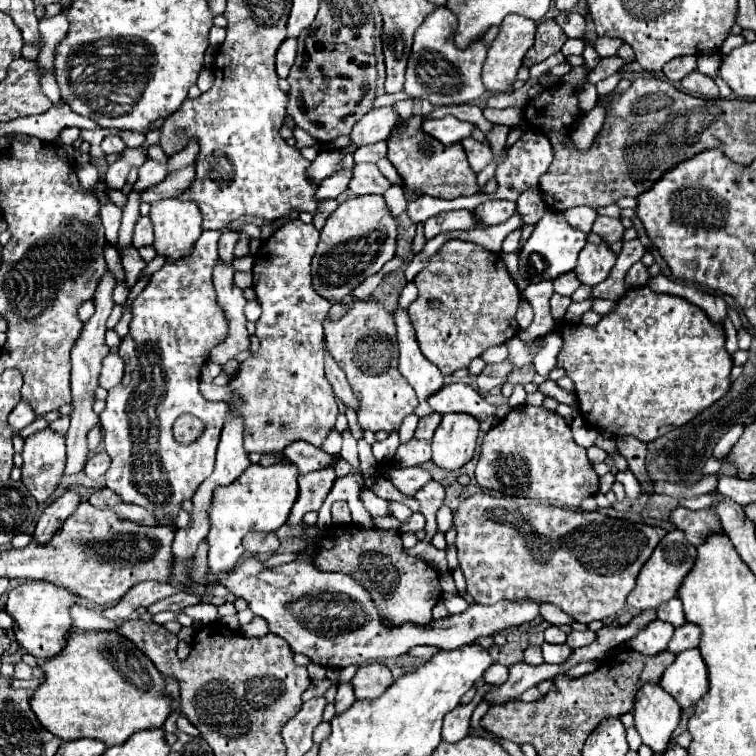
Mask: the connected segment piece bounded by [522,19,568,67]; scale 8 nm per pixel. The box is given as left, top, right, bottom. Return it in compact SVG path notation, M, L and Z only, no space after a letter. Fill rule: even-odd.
M544 19L542 23L538 23L536 43L524 55L522 65L532 67L532 65L548 59L548 55L554 55L554 53L558 53L558 49L562 49L566 39L568 37L562 35L562 29L558 27L558 23L554 19Z

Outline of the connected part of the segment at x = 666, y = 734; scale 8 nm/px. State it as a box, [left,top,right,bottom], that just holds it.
[632,683,680,755]

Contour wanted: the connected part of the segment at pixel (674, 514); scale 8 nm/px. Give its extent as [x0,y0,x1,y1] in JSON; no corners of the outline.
[670,507,722,545]

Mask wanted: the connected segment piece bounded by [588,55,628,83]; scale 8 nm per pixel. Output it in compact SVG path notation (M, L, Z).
M614 55L614 57L608 57L608 59L600 59L600 63L588 73L590 77L590 83L598 83L600 79L608 77L608 75L614 75L616 71L620 71L620 67L624 67L628 61L624 61L622 57Z

